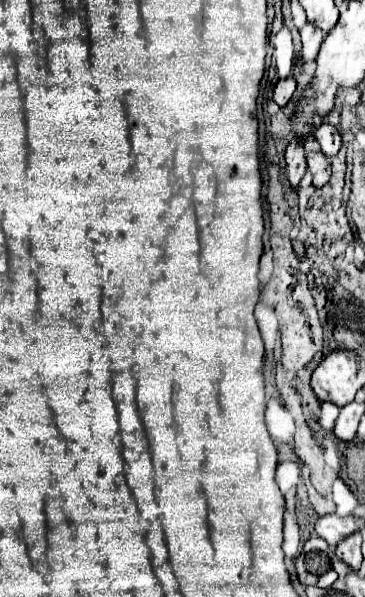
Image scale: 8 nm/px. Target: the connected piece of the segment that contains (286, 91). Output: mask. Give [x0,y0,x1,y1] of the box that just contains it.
[273,76,297,106]

